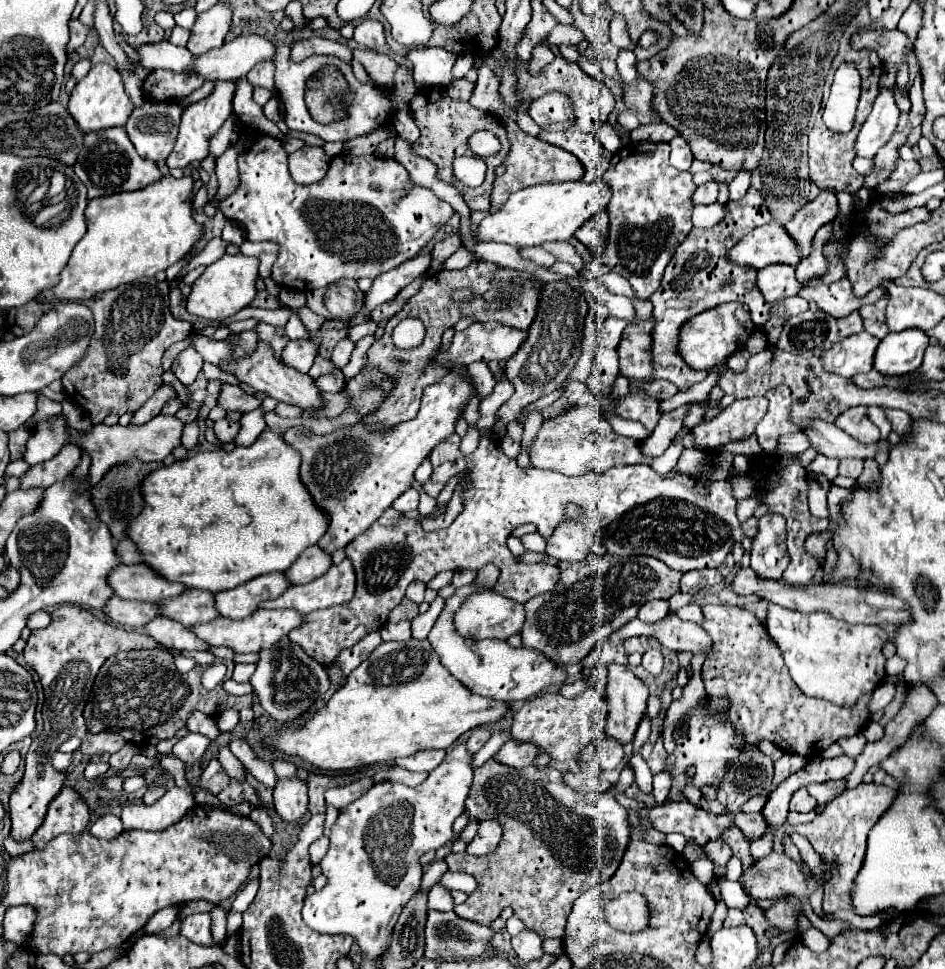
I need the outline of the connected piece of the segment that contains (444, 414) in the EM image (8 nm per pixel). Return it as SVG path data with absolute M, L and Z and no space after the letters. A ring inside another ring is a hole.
M380 370L360 372L346 384L346 394L350 398L350 408L354 408L360 420L354 426L342 426L330 434L318 436L306 426L296 426L284 432L284 442L300 452L300 480L310 492L318 510L328 516L328 530L320 538L318 546L330 554L344 548L358 534L370 528L370 524L380 518L380 514L404 492L414 480L414 470L418 464L430 456L432 448L446 440L454 432L456 420L462 416L462 406L474 396L468 374L460 376L450 372L438 384L424 388L422 406L416 418L392 426L388 432L376 432L374 426L366 426L364 418L374 414L387 394L394 387L386 374ZM370 382L381 385L366 390Z

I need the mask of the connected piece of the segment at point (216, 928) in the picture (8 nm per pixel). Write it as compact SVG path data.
M216 906L210 910L210 918L212 918L212 936L216 944L222 944L226 936L226 912L220 906Z

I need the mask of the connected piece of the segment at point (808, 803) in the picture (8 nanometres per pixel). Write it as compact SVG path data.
M800 788L794 792L792 800L790 800L790 810L796 810L796 812L810 812L816 808L816 800L808 794L806 788Z

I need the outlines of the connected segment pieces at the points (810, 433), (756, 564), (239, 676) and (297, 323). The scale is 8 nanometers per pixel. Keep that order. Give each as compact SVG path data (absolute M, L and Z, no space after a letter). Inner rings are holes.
M812 422L812 430L802 430L810 442L810 446L822 454L822 456L830 456L830 458L874 458L878 450L890 450L892 446L886 440L880 440L876 444L864 446L852 438L848 438L848 434L844 434L840 428L836 428L834 424L828 422Z
M766 514L758 520L758 534L752 538L752 570L770 580L780 580L788 566L786 520L780 514Z
M236 664L232 678L234 678L236 682L248 682L254 670L256 670L256 664Z
M296 312L290 314L290 320L286 324L286 334L290 338L310 338L310 334L306 332L306 328L304 328L304 324L302 324L302 320L300 320L300 316Z

